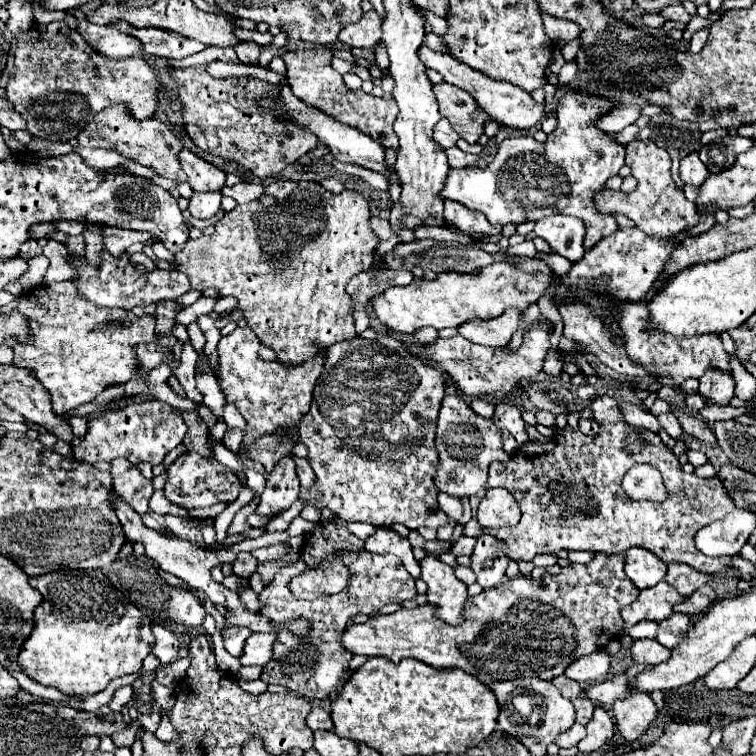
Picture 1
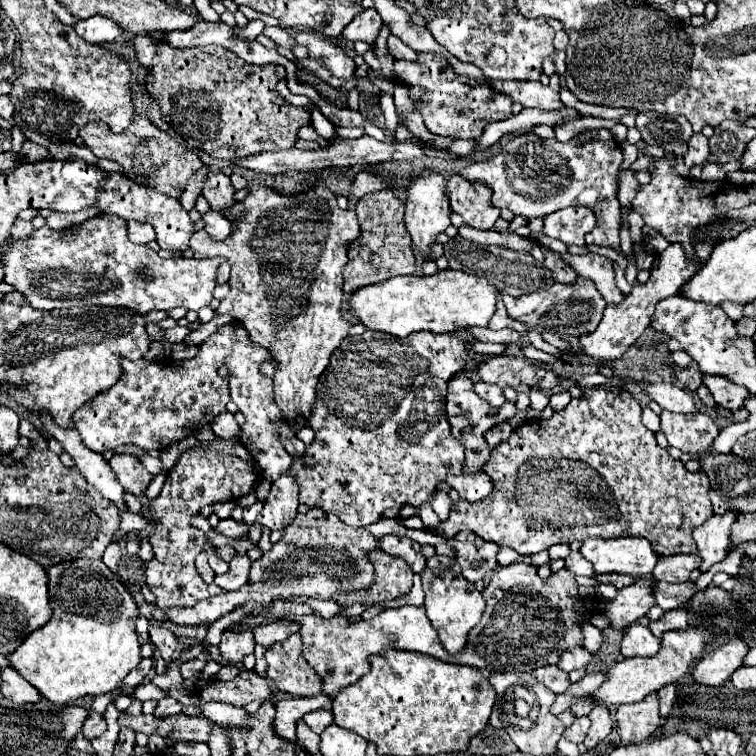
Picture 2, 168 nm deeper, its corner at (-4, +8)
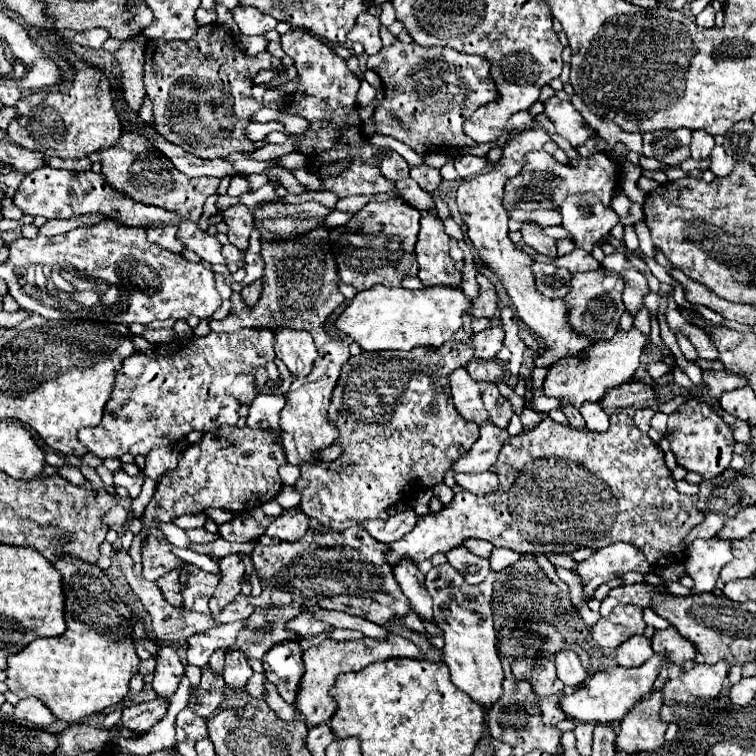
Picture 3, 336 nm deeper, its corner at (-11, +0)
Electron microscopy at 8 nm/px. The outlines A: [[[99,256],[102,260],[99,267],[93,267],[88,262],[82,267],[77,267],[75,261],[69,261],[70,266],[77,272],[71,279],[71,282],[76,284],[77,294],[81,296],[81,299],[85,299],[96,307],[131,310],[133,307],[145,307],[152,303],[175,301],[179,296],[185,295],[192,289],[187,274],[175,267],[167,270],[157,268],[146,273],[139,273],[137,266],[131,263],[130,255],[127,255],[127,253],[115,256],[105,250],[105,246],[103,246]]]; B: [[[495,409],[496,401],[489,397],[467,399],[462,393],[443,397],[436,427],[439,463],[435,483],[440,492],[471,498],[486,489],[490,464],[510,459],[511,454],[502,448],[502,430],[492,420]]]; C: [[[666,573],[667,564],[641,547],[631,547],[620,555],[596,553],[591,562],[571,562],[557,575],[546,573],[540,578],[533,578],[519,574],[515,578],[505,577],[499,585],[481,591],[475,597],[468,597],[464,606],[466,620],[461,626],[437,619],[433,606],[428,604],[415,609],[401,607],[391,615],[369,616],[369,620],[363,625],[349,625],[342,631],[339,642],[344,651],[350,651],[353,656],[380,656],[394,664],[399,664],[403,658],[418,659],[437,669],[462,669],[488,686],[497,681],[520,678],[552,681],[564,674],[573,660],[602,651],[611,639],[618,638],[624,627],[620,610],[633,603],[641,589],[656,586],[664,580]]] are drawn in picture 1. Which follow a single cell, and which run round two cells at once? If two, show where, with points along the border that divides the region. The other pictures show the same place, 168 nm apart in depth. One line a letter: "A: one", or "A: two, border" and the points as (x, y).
A: one
B: two, border (469, 399), (469, 406), (476, 414), (491, 419)
C: two, border (624, 554), (624, 574), (640, 589)

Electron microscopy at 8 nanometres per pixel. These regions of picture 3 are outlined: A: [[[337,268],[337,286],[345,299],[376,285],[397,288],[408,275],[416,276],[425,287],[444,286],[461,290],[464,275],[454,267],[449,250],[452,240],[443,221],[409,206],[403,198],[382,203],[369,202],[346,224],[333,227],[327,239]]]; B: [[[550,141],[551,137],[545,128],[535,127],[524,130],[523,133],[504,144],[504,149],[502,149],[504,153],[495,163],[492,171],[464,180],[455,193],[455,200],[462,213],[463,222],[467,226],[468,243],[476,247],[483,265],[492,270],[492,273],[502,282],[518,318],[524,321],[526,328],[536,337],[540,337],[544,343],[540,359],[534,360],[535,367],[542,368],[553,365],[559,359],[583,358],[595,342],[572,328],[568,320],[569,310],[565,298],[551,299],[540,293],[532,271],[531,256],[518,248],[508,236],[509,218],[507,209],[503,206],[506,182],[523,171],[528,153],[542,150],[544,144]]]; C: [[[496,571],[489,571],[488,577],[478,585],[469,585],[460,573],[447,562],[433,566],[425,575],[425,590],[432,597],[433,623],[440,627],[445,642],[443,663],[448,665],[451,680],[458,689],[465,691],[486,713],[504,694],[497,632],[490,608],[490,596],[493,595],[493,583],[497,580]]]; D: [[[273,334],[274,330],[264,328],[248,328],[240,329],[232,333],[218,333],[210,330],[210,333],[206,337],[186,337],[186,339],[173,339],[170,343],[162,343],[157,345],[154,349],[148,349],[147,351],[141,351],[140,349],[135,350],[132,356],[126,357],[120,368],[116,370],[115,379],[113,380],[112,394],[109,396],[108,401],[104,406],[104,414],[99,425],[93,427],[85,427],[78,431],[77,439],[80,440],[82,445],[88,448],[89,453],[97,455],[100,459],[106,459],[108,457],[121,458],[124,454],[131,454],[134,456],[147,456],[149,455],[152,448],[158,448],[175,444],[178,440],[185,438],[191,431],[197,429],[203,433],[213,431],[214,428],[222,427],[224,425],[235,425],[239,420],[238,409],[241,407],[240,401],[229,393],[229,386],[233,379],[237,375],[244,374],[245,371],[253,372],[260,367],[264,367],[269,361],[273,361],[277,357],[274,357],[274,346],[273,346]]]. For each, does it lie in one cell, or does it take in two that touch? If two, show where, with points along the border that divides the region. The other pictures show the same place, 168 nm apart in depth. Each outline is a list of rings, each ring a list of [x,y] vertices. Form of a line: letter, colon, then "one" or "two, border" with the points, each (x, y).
A: two, border (423, 213), (419, 221), (420, 226), (414, 245), (418, 264), (417, 276)
B: one
C: one
D: one

